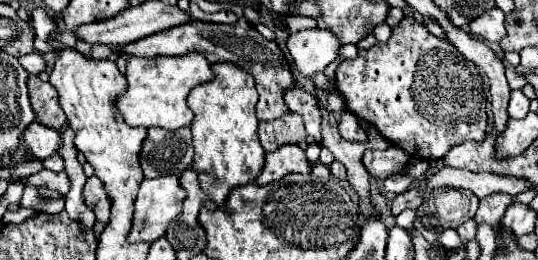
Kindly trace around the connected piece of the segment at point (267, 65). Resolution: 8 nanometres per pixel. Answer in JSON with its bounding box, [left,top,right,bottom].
[121,19,297,121]

